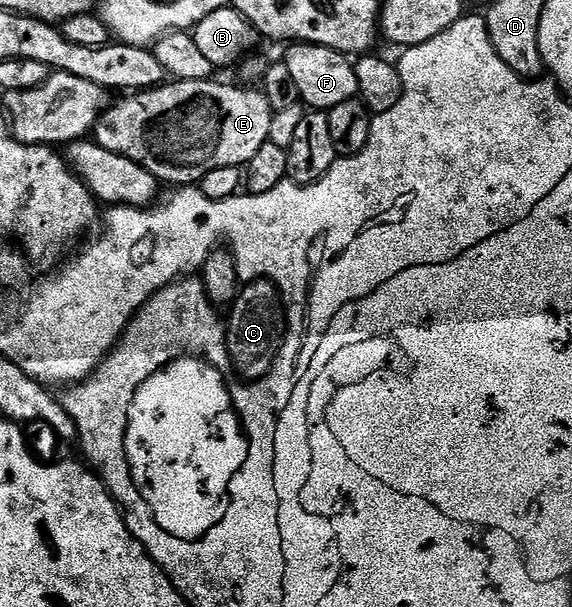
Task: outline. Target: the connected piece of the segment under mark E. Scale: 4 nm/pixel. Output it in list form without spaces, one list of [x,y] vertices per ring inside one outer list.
[[[218,80],[165,82],[159,88],[117,99],[120,101],[117,104],[115,101],[98,118],[94,139],[106,150],[114,150],[114,154],[122,154],[130,158],[130,162],[141,164],[164,186],[196,186],[210,170],[222,170],[222,166],[247,166],[250,158],[268,143],[272,107],[263,91],[252,86],[235,88],[232,84],[219,84]]]

